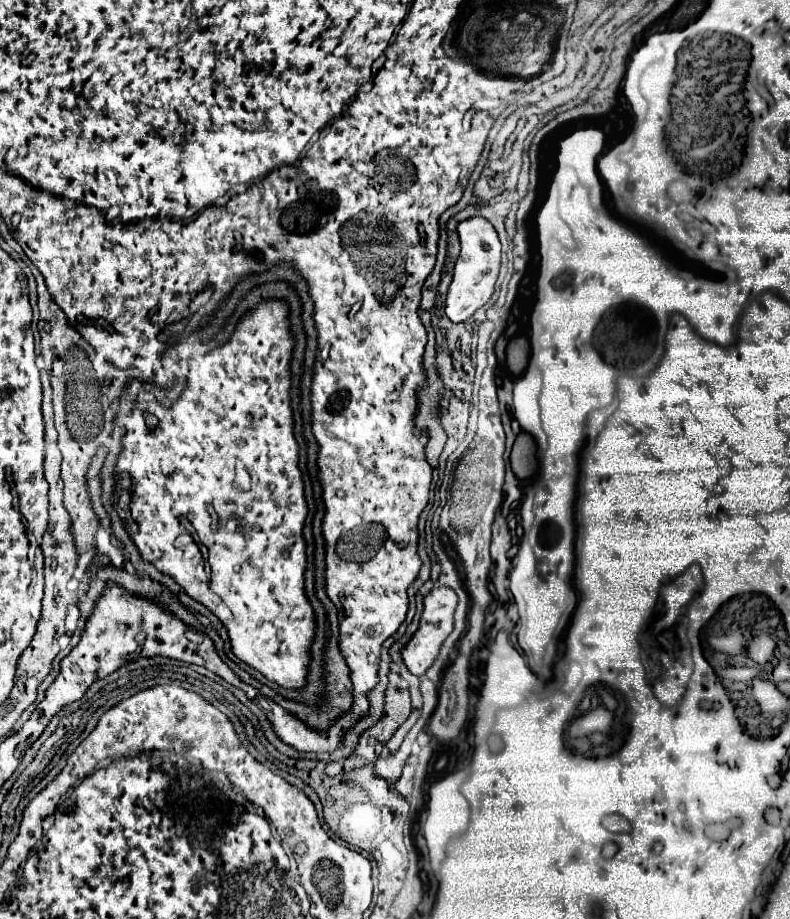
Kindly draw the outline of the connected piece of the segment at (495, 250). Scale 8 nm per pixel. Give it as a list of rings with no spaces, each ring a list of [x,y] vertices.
[[[471,217],[459,223],[457,227],[461,239],[461,253],[455,263],[453,281],[447,291],[445,299],[445,315],[453,323],[467,321],[479,307],[483,307],[489,297],[493,295],[493,285],[499,275],[499,261],[501,261],[501,243],[497,237],[495,227],[483,217]]]

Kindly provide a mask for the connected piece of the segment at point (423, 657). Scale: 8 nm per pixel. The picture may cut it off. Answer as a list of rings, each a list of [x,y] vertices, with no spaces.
[[[433,587],[433,591],[423,599],[423,605],[425,605],[425,609],[423,609],[421,619],[419,619],[419,629],[413,633],[409,643],[401,649],[403,663],[407,665],[409,673],[413,673],[417,677],[421,677],[431,667],[431,663],[435,661],[435,657],[439,653],[439,647],[441,647],[443,639],[451,633],[453,611],[457,607],[457,595],[449,587]]]

